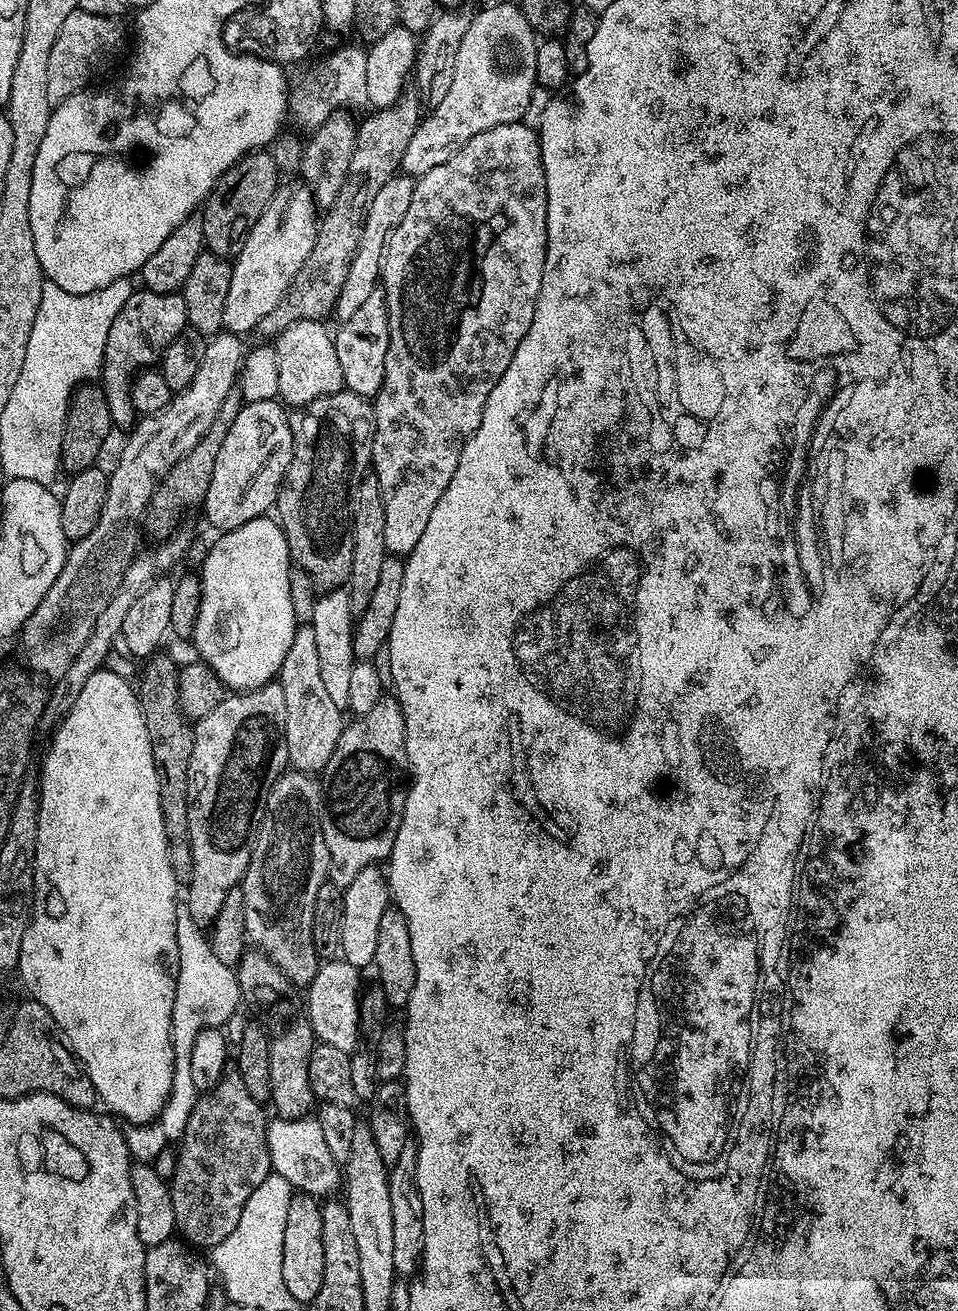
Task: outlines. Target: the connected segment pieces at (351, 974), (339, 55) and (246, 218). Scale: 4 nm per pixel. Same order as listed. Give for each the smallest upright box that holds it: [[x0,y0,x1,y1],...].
[[306,958,362,1054],[288,46,366,131],[202,150,282,258]]

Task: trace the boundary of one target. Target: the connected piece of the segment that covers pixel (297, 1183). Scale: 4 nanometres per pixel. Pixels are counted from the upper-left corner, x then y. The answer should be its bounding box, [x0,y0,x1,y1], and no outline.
[268,1119,342,1198]

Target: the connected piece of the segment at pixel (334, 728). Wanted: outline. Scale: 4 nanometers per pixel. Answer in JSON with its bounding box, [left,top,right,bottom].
[278,626,345,774]

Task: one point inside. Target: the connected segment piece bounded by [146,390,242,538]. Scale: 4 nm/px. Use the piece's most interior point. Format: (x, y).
(185, 487)

